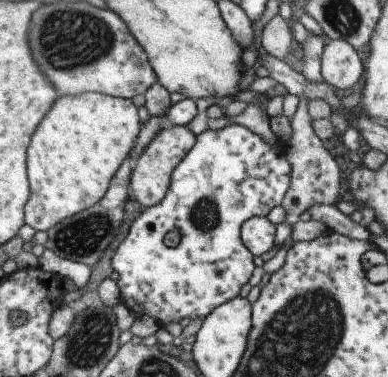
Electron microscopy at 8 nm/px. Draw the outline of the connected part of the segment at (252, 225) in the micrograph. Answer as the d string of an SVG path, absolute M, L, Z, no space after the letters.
M254 217L246 222L243 229L243 238L246 246L256 256L264 256L277 244L278 225L270 217Z

